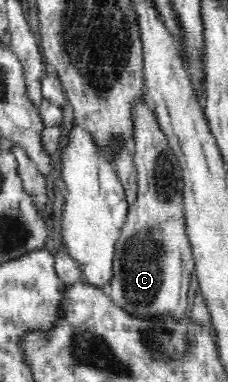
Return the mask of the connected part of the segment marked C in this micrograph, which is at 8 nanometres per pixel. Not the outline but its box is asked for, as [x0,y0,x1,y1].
[110,100,195,317]

